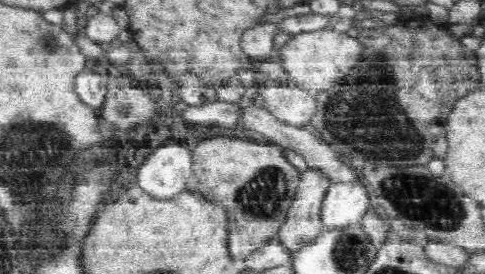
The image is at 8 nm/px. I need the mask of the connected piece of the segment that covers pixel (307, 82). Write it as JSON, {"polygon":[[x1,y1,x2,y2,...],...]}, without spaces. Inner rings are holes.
{"polygon":[[323,29,292,35,285,45,275,49,273,57,282,63,291,84,309,91,323,91,339,85,359,63,363,51,365,47,354,33]]}

